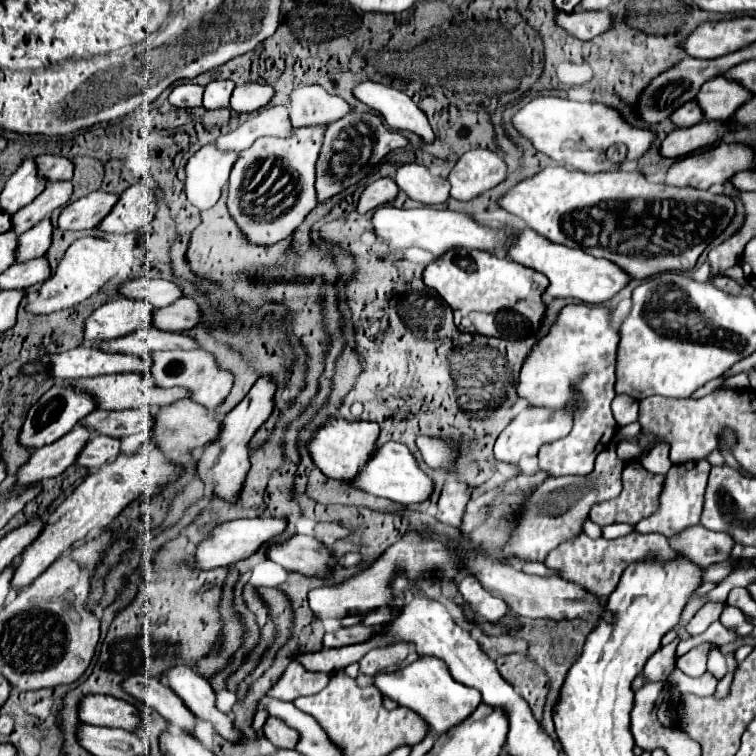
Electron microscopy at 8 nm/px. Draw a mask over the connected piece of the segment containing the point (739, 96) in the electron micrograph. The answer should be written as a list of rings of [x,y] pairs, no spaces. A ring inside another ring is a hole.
[[[714,78],[710,82],[706,82],[706,86],[702,86],[702,90],[698,92],[698,102],[702,102],[702,110],[704,110],[704,118],[710,120],[728,120],[744,102],[748,102],[754,94],[738,84],[738,82],[730,82],[730,78]]]

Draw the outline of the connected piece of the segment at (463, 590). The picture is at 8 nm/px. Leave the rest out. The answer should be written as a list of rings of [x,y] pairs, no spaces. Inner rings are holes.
[[[468,574],[462,578],[460,582],[460,596],[466,602],[468,610],[474,616],[480,616],[484,620],[496,622],[498,618],[502,618],[508,612],[506,602],[502,602],[500,598],[494,598],[490,592],[486,592],[480,584],[480,580],[474,574]]]

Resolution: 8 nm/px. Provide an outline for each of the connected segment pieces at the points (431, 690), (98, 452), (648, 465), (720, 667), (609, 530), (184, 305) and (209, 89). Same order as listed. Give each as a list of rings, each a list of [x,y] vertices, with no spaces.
[[[422,656],[414,664],[406,666],[404,670],[398,670],[394,674],[378,674],[374,684],[382,690],[384,696],[392,698],[400,706],[406,706],[406,708],[418,712],[436,734],[446,734],[450,728],[454,728],[454,724],[458,726],[460,722],[464,722],[482,700],[478,690],[456,682],[452,678],[446,662],[442,662],[440,658],[434,658],[434,656]]]
[[[94,436],[94,442],[90,442],[86,450],[82,450],[82,456],[78,456],[76,464],[86,466],[86,468],[100,468],[110,458],[116,458],[120,454],[120,444],[122,444],[120,438]]]
[[[656,444],[656,448],[642,458],[642,466],[654,474],[666,474],[672,468],[672,462],[668,458],[668,446]]]
[[[720,652],[714,656],[714,660],[708,660],[708,672],[710,672],[716,680],[722,680],[722,678],[726,676],[728,666],[726,666],[726,658],[724,658]]]
[[[610,524],[610,526],[604,526],[602,530],[606,538],[616,538],[616,536],[626,536],[634,532],[634,526],[632,524]]]
[[[182,298],[174,306],[158,308],[154,314],[154,326],[160,330],[190,330],[204,322],[204,314],[192,298]]]
[[[214,80],[206,86],[204,92],[204,108],[216,110],[216,108],[228,108],[230,106],[230,96],[234,90],[232,80]]]

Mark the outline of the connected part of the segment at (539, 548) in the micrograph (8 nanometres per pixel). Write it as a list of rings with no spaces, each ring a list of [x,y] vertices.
[[[608,446],[602,454],[598,454],[596,466],[590,474],[548,478],[538,490],[534,490],[534,496],[530,496],[526,506],[522,508],[522,516],[520,516],[518,530],[514,534],[514,542],[508,546],[512,554],[526,562],[544,562],[550,550],[582,534],[584,520],[588,518],[592,506],[612,500],[622,492],[620,478],[622,478],[624,466],[626,466],[626,460],[620,460],[616,456],[616,450]]]

